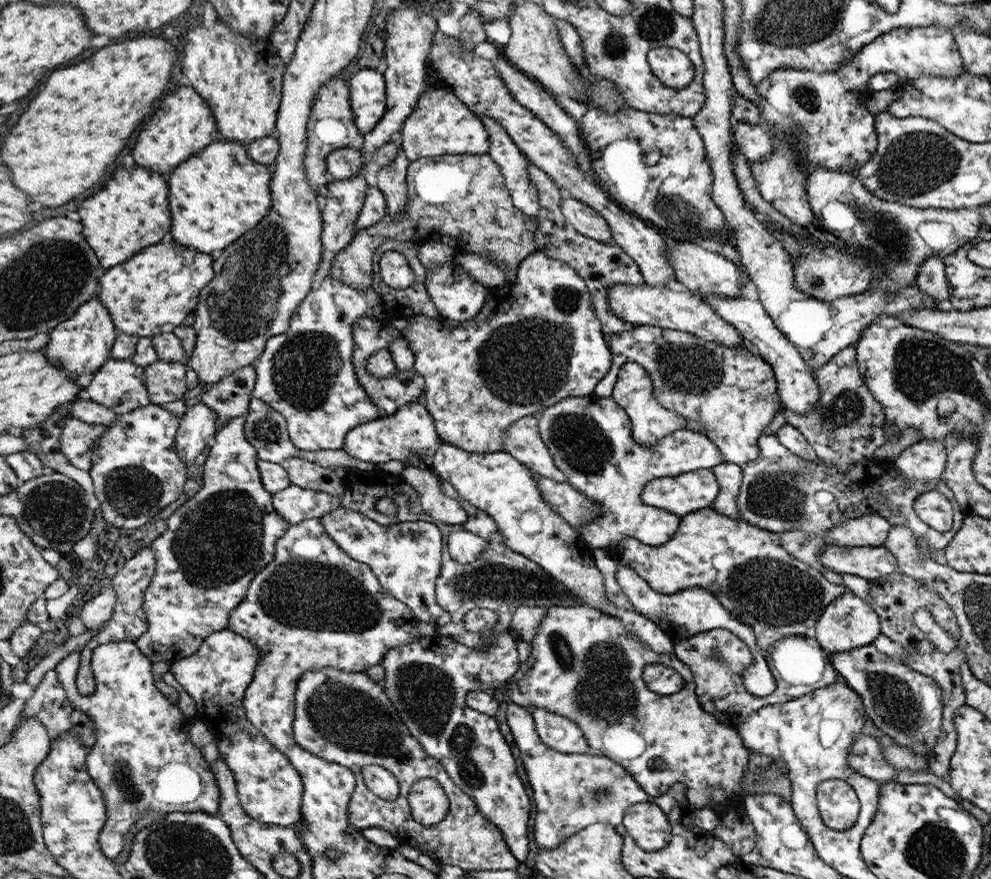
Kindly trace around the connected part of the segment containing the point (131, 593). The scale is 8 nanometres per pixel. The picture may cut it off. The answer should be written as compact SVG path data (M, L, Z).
M146 547L140 551L136 558L132 558L125 568L116 576L116 580L112 583L119 594L119 601L114 611L113 617L104 626L102 633L98 634L88 647L81 653L82 666L79 672L78 684L81 691L90 696L97 689L97 679L95 678L95 670L93 670L93 658L95 650L100 646L121 641L132 641L138 643L142 637L149 632L149 614L145 609L145 598L147 590L150 588L158 571L158 560L153 547Z

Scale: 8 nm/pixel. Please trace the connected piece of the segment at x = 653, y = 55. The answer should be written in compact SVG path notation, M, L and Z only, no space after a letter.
M666 46L649 52L649 64L658 80L665 82L670 89L686 89L696 74L692 62L684 52Z

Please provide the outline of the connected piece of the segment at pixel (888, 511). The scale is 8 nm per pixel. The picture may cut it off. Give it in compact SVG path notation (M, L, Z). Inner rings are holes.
M775 435L762 436L758 444L758 458L741 464L744 482L741 483L740 498L737 500L740 520L757 528L778 534L798 530L820 535L836 527L836 524L844 523L844 520L875 515L888 520L890 525L910 528L917 539L926 539L928 547L942 550L949 546L966 518L954 493L941 478L925 483L913 481L901 475L894 461L865 457L849 471L842 472L831 467L824 459L811 461L798 456L782 446ZM932 489L938 489L952 505L953 526L948 532L939 532L926 525L914 511L916 498Z

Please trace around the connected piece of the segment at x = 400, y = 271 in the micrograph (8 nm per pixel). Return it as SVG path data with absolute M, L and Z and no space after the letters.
M386 251L378 266L382 280L392 288L408 288L415 281L415 272L402 253Z

